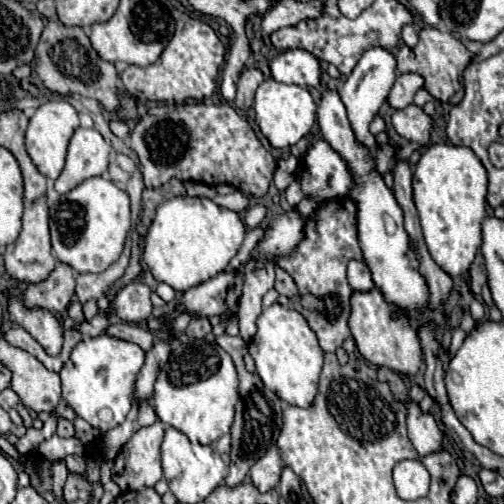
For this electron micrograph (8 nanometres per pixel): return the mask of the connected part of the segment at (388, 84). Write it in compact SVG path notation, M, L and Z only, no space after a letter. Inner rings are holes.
M368 48L362 54L362 58L358 60L358 64L354 66L352 74L346 78L344 88L340 90L340 98L342 98L342 102L348 110L348 120L350 120L350 126L354 130L354 136L362 146L366 146L370 150L372 156L374 156L374 150L376 150L376 136L370 132L370 124L372 124L374 116L378 114L380 106L386 102L388 92L394 84L394 78L396 78L394 56L384 48Z

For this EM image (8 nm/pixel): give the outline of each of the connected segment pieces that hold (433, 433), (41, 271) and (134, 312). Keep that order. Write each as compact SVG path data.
M408 402L408 438L412 440L418 456L428 456L444 448L444 438L434 416L420 412L416 402Z
M44 196L32 204L26 204L20 236L16 238L14 244L6 248L4 266L6 266L6 274L12 280L24 282L24 284L40 284L42 280L46 280L46 276L50 276L50 272L54 270L54 264L56 264L56 258L52 256L50 232L48 232L48 206Z
M130 282L124 286L112 302L112 308L118 318L126 322L140 322L150 318L152 302L150 302L150 288L144 282Z

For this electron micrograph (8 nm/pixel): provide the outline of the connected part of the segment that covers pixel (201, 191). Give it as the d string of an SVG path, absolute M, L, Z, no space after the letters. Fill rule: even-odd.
M184 182L186 194L188 196L206 196L206 198L214 198L216 190L208 184L198 184L198 182Z

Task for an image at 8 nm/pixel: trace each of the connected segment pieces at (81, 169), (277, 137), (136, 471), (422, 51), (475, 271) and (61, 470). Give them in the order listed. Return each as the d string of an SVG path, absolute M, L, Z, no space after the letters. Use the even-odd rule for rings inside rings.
M78 128L68 144L66 166L56 180L56 192L66 194L70 188L82 184L82 180L104 176L108 170L110 144L96 130Z
M268 78L258 86L254 98L254 110L256 110L256 124L260 126L260 132L268 138L272 148L280 148L280 150L290 148L300 138L304 138L310 132L312 124L316 122L316 104L310 92L300 86L276 82L274 78Z
M158 420L152 426L140 428L124 444L112 468L112 480L120 486L122 492L154 486L162 478L162 464L160 464L162 436L164 426Z
M422 28L420 32L420 40L414 48L402 44L396 60L398 60L398 70L400 72L416 72L420 76L424 76L424 88L440 102L450 102L454 100L456 94L460 94L462 90L462 74L466 70L466 66L472 62L474 54L452 34L444 34L436 28Z
M480 252L470 266L470 278L472 278L472 292L478 296L480 288L486 284L486 268L484 268L484 258Z
M63 459L55 460L51 466L53 494L59 502L63 502L62 490L69 474Z

